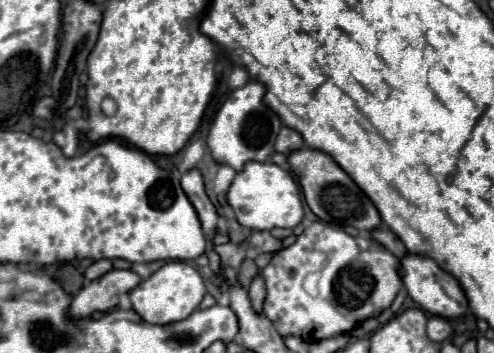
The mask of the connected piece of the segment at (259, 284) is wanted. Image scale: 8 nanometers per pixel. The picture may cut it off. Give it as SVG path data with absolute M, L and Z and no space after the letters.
M261 274L253 278L247 292L249 292L249 298L251 298L251 304L253 304L255 312L261 312L261 304L263 304L263 298L265 298L265 280L263 280Z

